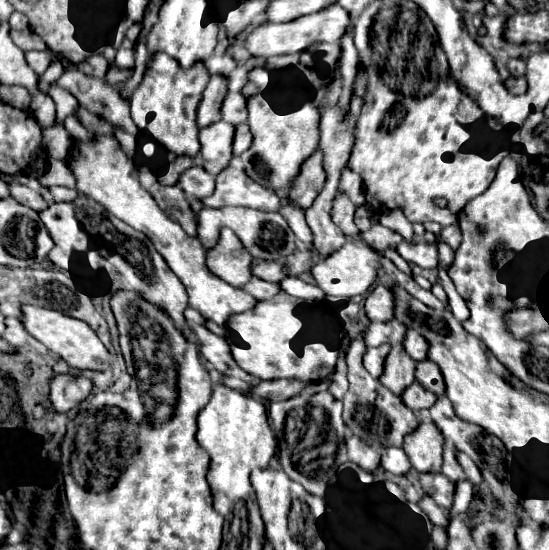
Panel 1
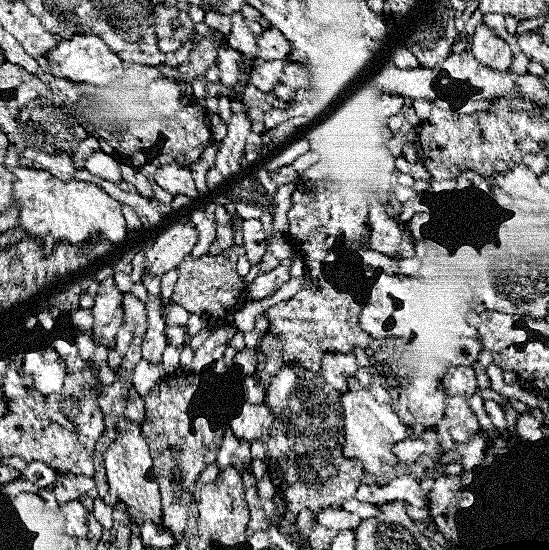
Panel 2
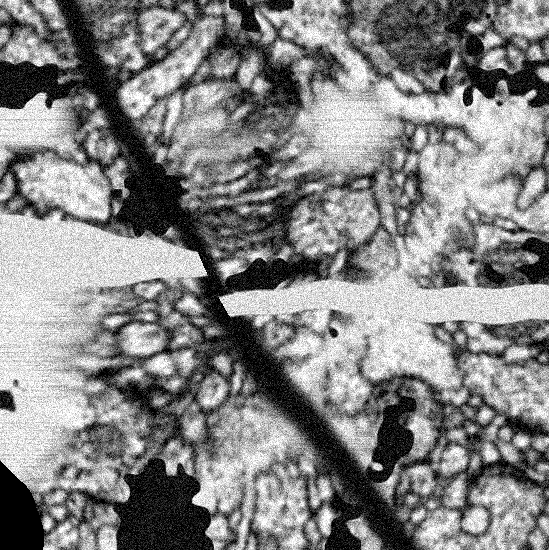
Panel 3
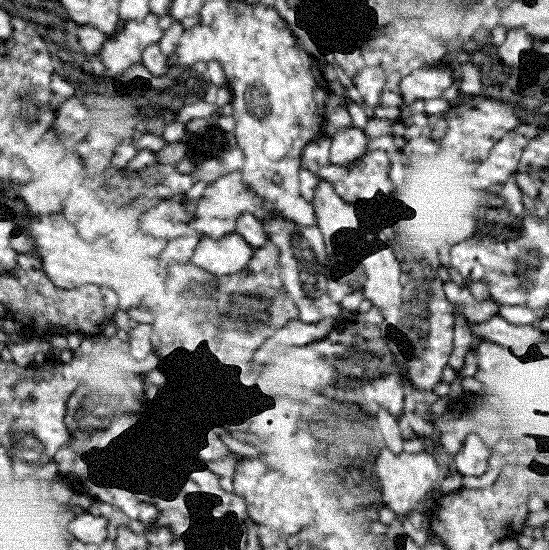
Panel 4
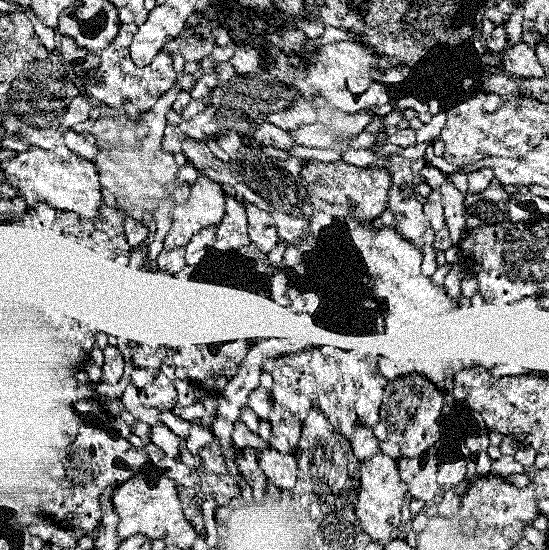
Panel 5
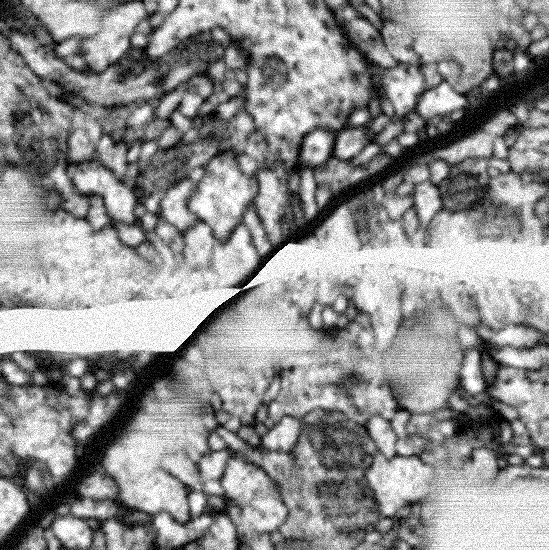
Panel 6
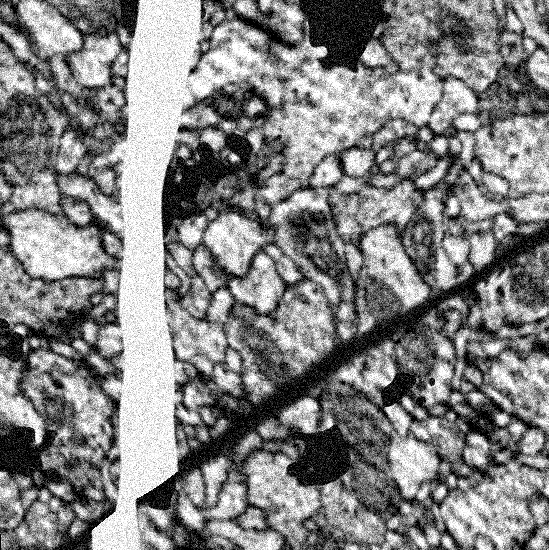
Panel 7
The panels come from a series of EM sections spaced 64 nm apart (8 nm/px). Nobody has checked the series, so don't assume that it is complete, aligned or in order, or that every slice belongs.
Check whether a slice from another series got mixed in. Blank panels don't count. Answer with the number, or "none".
1

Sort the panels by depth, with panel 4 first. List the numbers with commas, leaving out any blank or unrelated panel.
4, 6, 7, 5, 3, 2

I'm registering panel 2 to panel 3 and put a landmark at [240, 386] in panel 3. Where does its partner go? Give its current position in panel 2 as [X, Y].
[174, 377]

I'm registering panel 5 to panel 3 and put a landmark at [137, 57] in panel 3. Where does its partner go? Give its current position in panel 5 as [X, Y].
[144, 10]

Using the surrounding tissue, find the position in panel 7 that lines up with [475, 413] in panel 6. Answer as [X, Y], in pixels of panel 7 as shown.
[471, 402]

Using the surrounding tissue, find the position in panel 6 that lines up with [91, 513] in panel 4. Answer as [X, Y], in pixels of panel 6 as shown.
[75, 512]

